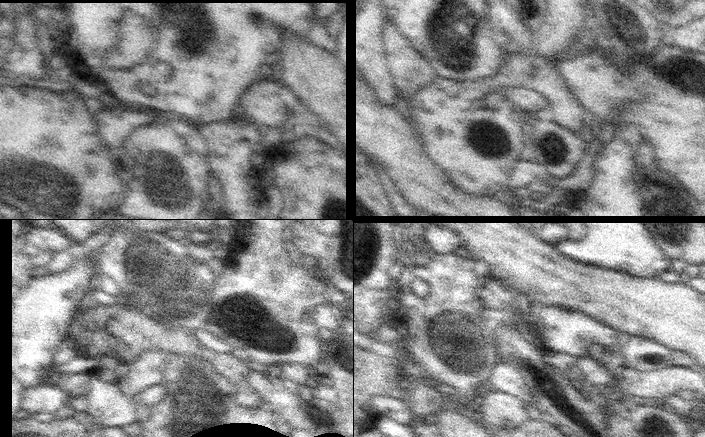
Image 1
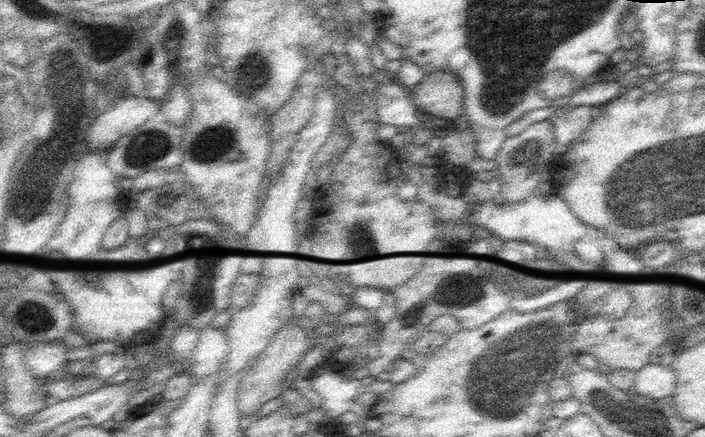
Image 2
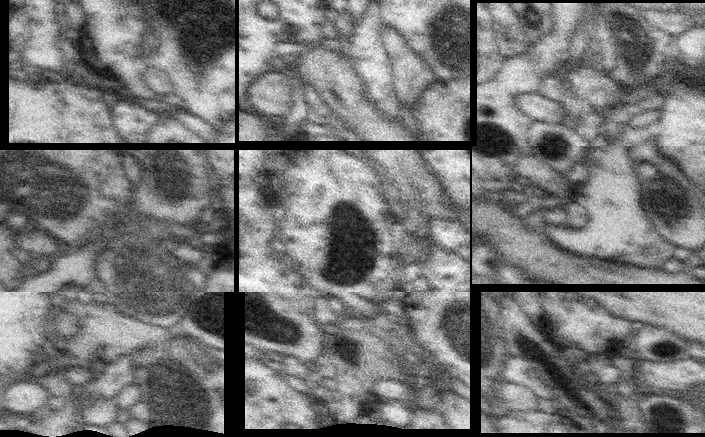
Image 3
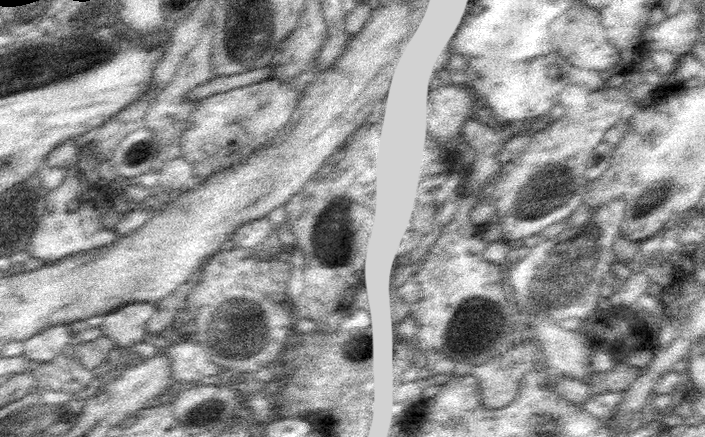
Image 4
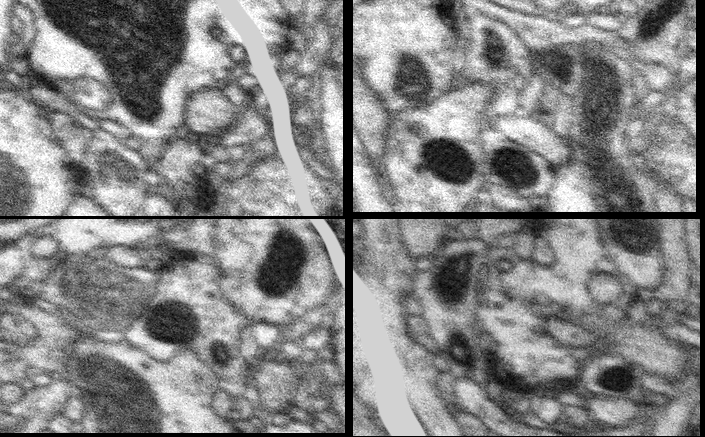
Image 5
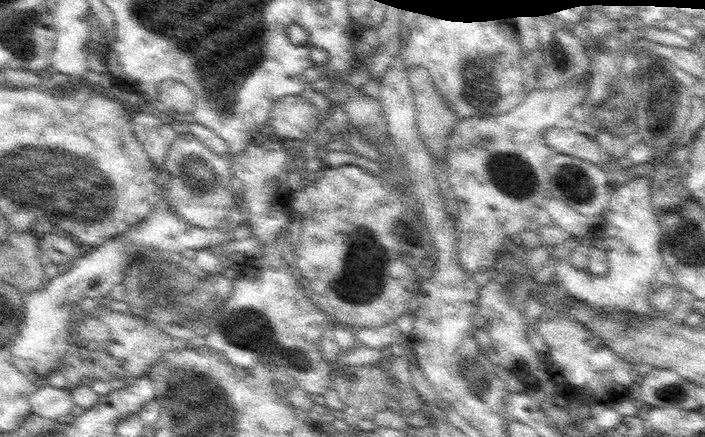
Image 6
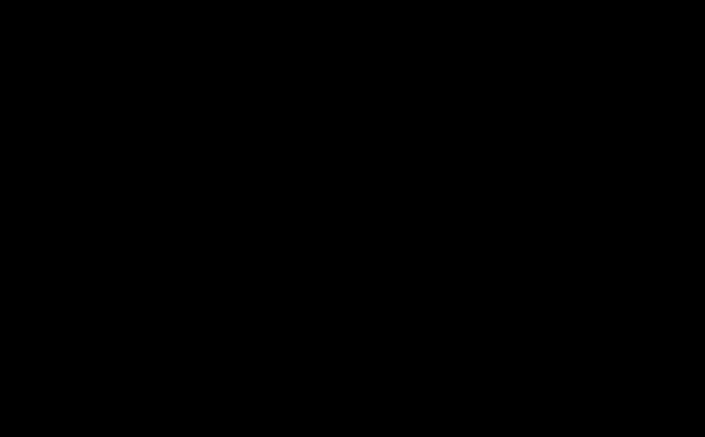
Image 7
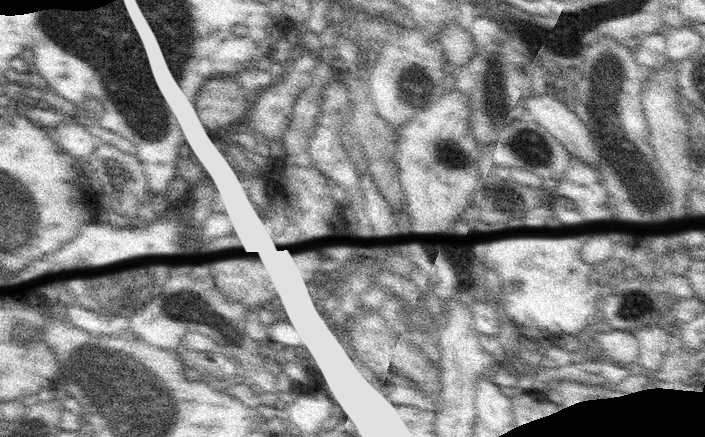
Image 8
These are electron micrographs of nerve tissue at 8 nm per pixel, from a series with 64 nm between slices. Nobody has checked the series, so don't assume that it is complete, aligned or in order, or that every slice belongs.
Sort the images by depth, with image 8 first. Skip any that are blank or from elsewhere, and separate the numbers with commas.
8, 2, 5, 6, 3, 1, 4

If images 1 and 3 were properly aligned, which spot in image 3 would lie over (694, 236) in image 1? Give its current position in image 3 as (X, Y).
(694, 224)

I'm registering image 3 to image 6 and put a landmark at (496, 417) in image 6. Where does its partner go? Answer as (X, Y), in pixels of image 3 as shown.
(495, 381)

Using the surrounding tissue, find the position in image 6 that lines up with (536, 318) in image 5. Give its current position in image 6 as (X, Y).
(593, 329)

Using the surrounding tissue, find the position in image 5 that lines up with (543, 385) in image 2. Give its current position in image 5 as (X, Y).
(89, 409)

